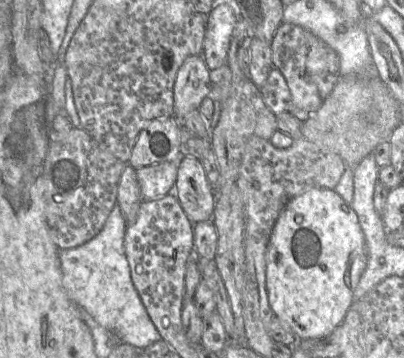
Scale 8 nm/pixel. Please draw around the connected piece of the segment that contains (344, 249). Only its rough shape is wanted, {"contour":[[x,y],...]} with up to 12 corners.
{"contour":[[334,189],[288,201],[266,251],[299,340],[345,319],[368,261]]}

